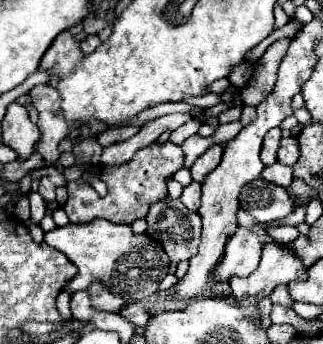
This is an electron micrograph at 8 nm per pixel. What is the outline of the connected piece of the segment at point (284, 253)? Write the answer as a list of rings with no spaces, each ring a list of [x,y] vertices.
[[[269,243],[263,249],[259,267],[245,279],[233,277],[229,285],[235,299],[257,297],[257,301],[261,301],[277,285],[287,285],[291,281],[305,281],[305,277],[307,269],[303,267],[301,259],[293,255],[291,249],[279,243]]]

